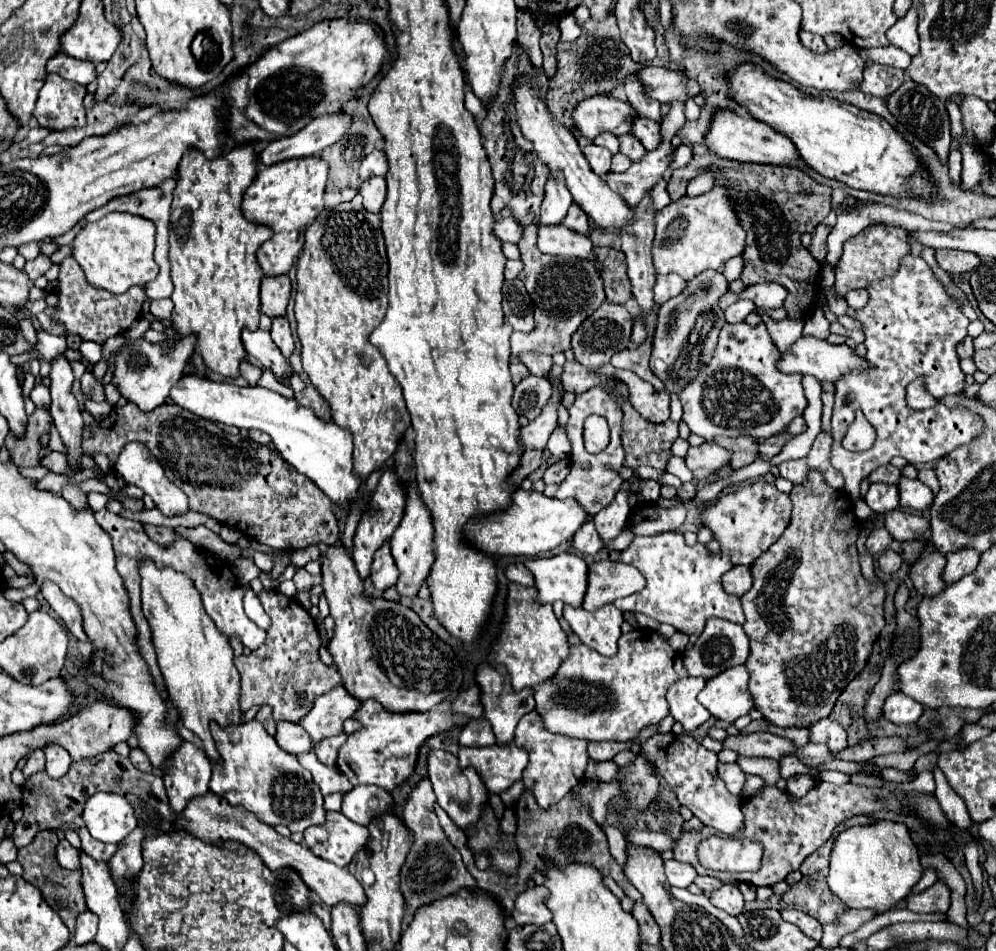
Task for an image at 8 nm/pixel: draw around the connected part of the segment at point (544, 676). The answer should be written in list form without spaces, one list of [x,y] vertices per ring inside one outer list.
[[[518,583],[508,585],[506,621],[490,653],[494,665],[506,667],[514,691],[550,681],[570,655],[568,637],[562,631],[552,605],[540,605],[536,597],[538,597],[536,587],[524,587]]]

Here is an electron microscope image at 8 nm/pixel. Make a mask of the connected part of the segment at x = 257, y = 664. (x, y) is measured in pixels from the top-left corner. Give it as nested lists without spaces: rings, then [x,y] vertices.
[[[262,591],[258,597],[272,625],[266,641],[256,651],[234,659],[234,665],[242,677],[240,707],[242,711],[248,711],[252,705],[270,705],[274,709],[274,721],[296,723],[312,709],[316,697],[340,685],[342,679],[334,667],[320,661],[318,649],[322,639],[316,621],[294,597],[286,597],[278,591]]]

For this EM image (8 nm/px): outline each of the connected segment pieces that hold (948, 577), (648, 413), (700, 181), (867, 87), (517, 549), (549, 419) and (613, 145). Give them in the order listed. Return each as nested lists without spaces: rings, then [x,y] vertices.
[[[964,547],[960,551],[948,553],[946,559],[948,559],[948,563],[944,569],[944,581],[952,583],[952,581],[958,581],[960,577],[964,577],[976,569],[976,565],[980,561],[980,553],[972,547]]]
[[[610,363],[600,367],[596,373],[598,375],[614,373],[618,379],[624,379],[624,383],[628,383],[628,389],[632,393],[632,401],[630,401],[632,407],[646,421],[652,421],[652,423],[668,421],[668,417],[670,417],[670,395],[666,391],[656,391],[648,381],[642,381],[636,373],[614,369]]]
[[[702,171],[698,177],[692,177],[690,183],[688,183],[688,195],[694,197],[694,195],[702,195],[706,191],[710,191],[714,187],[714,175],[712,171]]]
[[[888,65],[866,67],[860,91],[886,99],[888,95],[892,95],[904,83],[904,79],[906,79],[906,75],[904,75],[902,69],[892,69]]]
[[[516,489],[512,495],[512,505],[506,511],[496,515],[480,517],[470,521],[464,529],[466,539],[476,545],[480,551],[488,555],[528,555],[534,557],[538,553],[556,549],[576,535],[576,531],[588,521],[588,513],[576,499],[558,499],[546,497],[538,491]]]
[[[552,383],[552,397],[548,399],[540,417],[530,421],[528,427],[522,427],[520,441],[522,441],[524,449],[544,449],[546,447],[546,441],[548,441],[550,433],[558,425],[558,405],[560,405],[560,401],[562,401],[560,387],[556,383]]]
[[[600,133],[600,135],[594,139],[594,143],[596,143],[596,145],[600,145],[600,147],[610,149],[612,153],[618,153],[618,151],[620,151],[618,137],[616,137],[616,135],[612,135],[612,133]]]

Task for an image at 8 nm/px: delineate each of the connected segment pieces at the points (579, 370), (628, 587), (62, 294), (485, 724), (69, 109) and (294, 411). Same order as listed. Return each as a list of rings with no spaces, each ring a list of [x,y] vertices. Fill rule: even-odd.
[[[566,363],[564,365],[564,373],[562,373],[562,385],[564,385],[564,391],[572,391],[574,395],[578,393],[584,393],[588,391],[590,387],[596,387],[596,385],[606,385],[606,383],[612,383],[614,379],[612,377],[598,377],[596,373],[592,373],[590,369],[584,369],[580,363]]]
[[[596,561],[588,567],[588,593],[584,597],[584,609],[596,611],[602,605],[628,597],[644,589],[646,581],[634,565],[622,561]]]
[[[66,257],[64,261],[66,263],[62,265],[60,275],[58,275],[60,289],[56,291],[56,295],[58,295],[60,303],[58,303],[58,313],[54,315],[54,319],[62,321],[68,329],[68,333],[78,333],[82,339],[90,339],[100,345],[112,335],[126,333],[128,327],[140,317],[142,303],[146,299],[144,289],[132,287],[120,295],[114,295],[110,291],[98,291],[92,285],[88,285],[84,271],[80,269],[80,265],[72,257]]]
[[[484,717],[470,719],[470,723],[460,733],[460,745],[486,747],[486,745],[494,745],[494,743],[496,743],[496,737],[492,733],[490,721],[486,721]]]
[[[48,77],[44,87],[40,89],[34,117],[42,127],[48,127],[52,131],[84,127],[86,123],[86,111],[82,103],[84,95],[86,95],[84,85],[64,81],[60,77]]]
[[[184,375],[170,391],[170,397],[182,409],[190,413],[218,421],[224,425],[236,425],[238,429],[260,429],[272,437],[278,453],[284,455],[284,461],[294,465],[300,473],[310,477],[336,505],[342,505],[350,511],[348,501],[356,503],[358,487],[362,479],[352,471],[352,435],[348,429],[338,427],[336,423],[324,423],[314,417],[306,407],[300,407],[296,399],[286,399],[276,391],[256,387],[238,387],[230,383],[218,383],[212,379]]]

